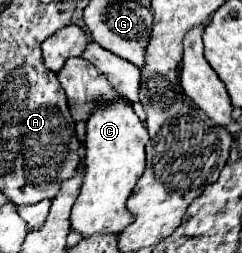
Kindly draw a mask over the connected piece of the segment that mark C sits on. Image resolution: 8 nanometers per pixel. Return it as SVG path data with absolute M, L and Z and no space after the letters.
M120 99L108 103L92 113L86 123L86 175L80 195L72 207L72 231L80 233L82 237L92 237L94 233L120 235L122 229L134 221L126 209L126 201L144 173L146 141L148 131L144 123L134 115L128 101Z

